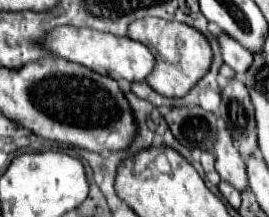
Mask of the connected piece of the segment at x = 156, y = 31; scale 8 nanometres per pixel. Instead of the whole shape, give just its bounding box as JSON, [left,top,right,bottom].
[127,17,213,97]

